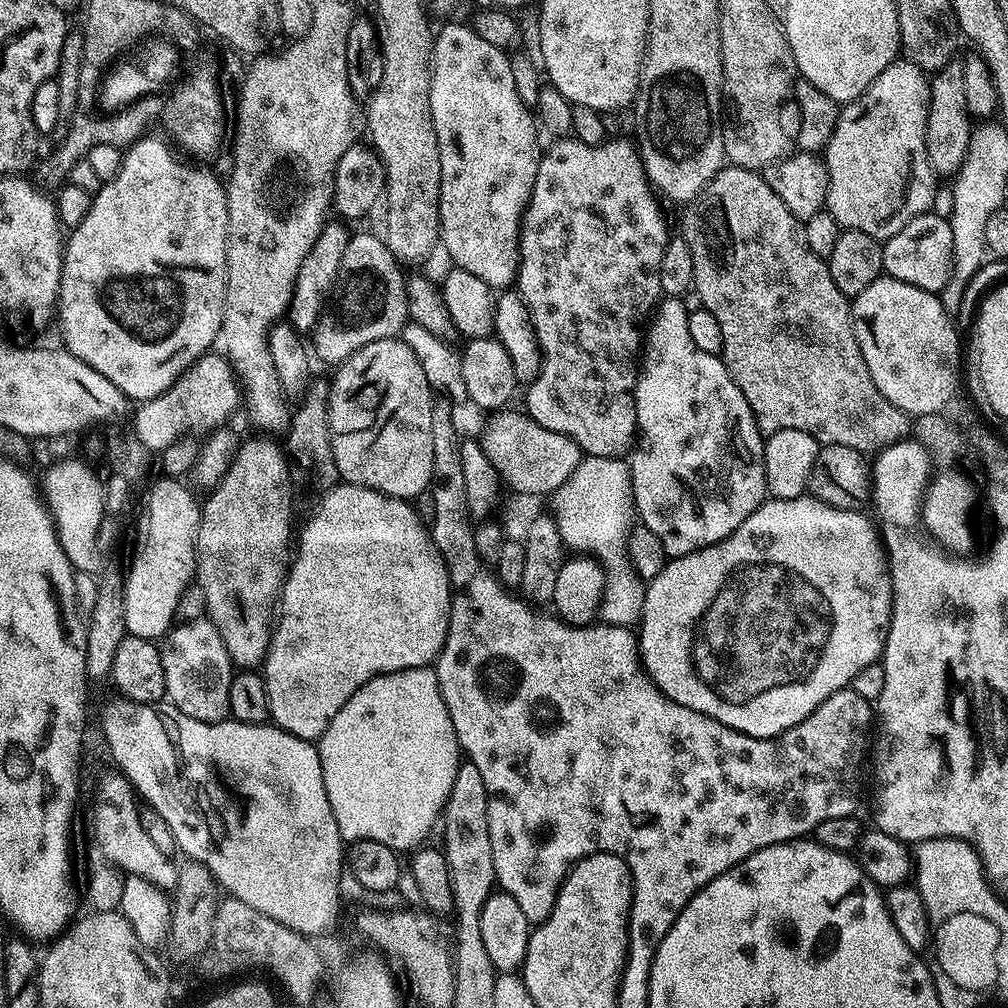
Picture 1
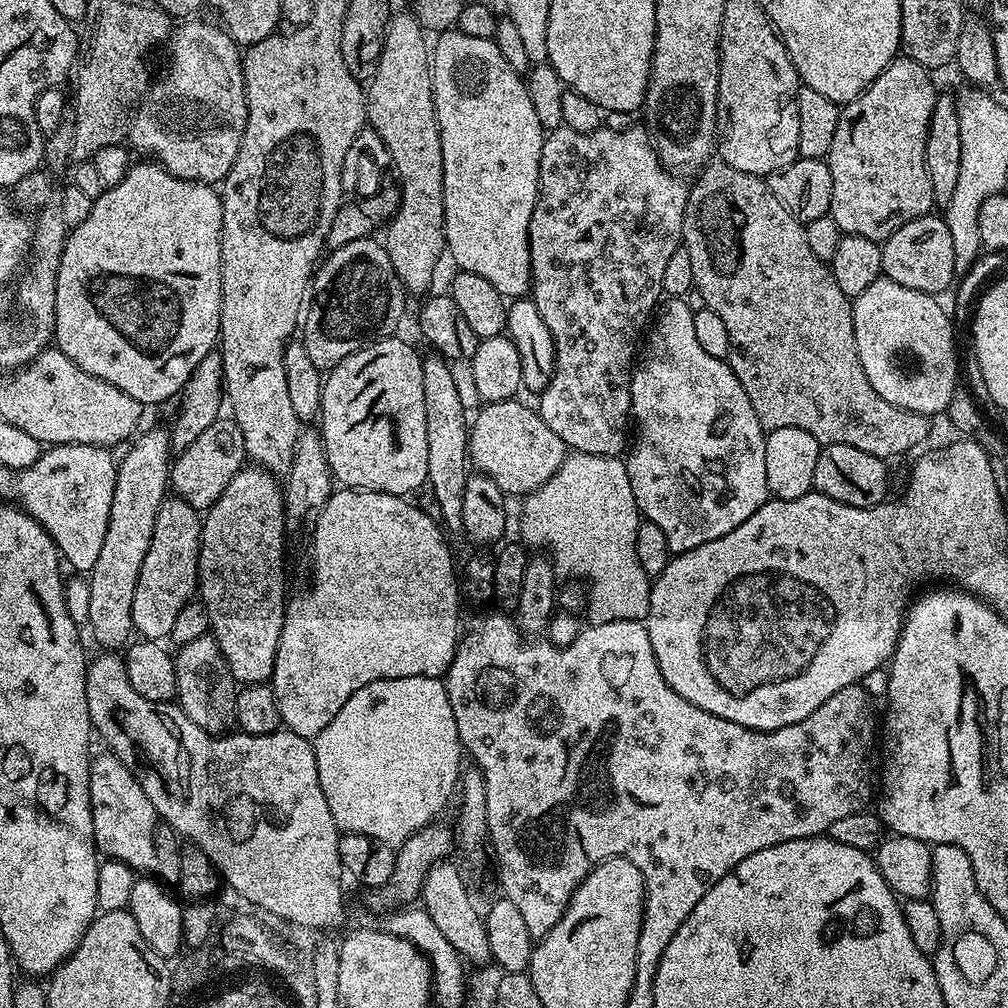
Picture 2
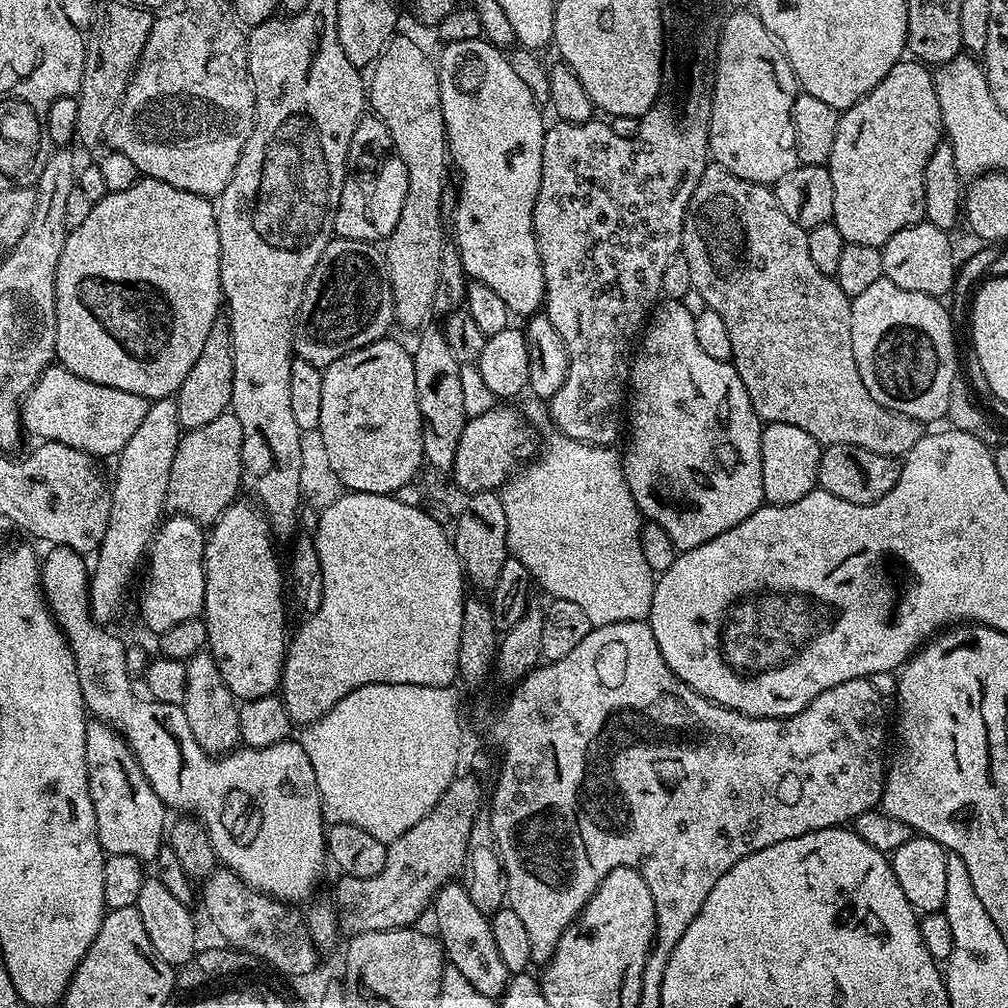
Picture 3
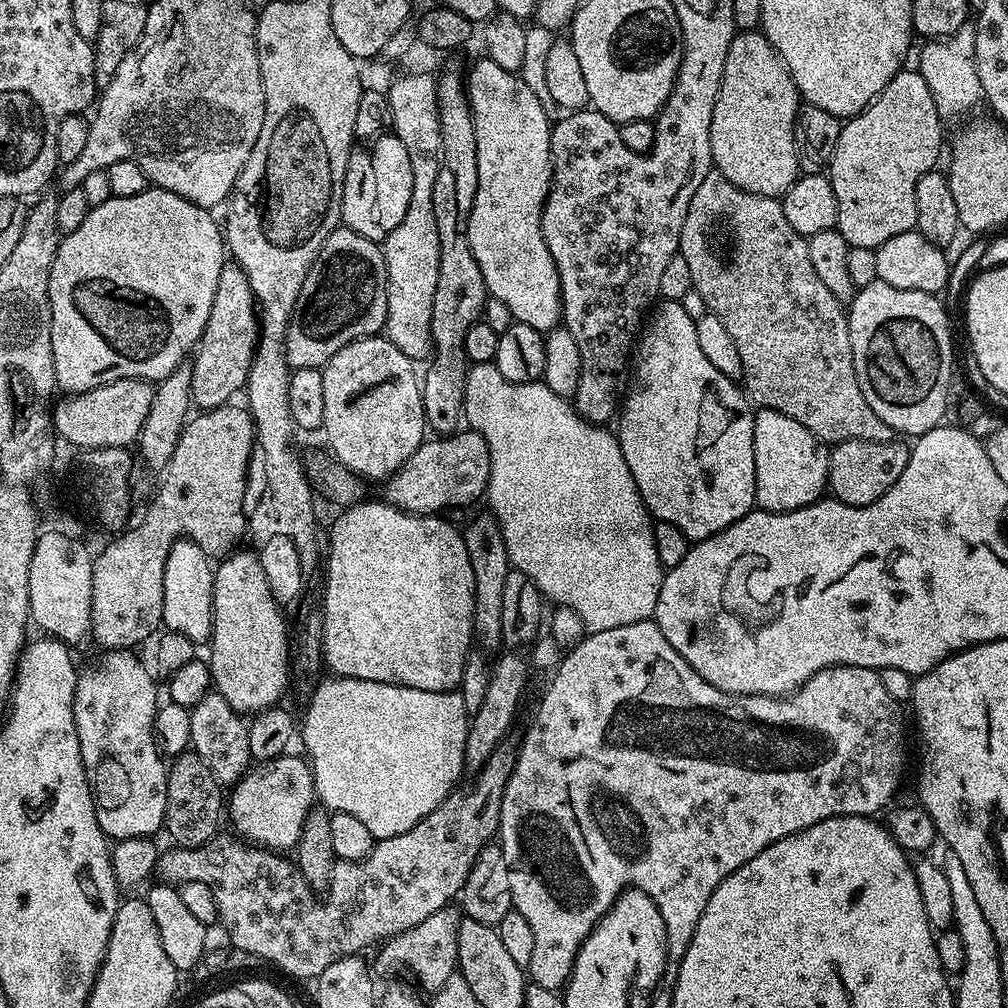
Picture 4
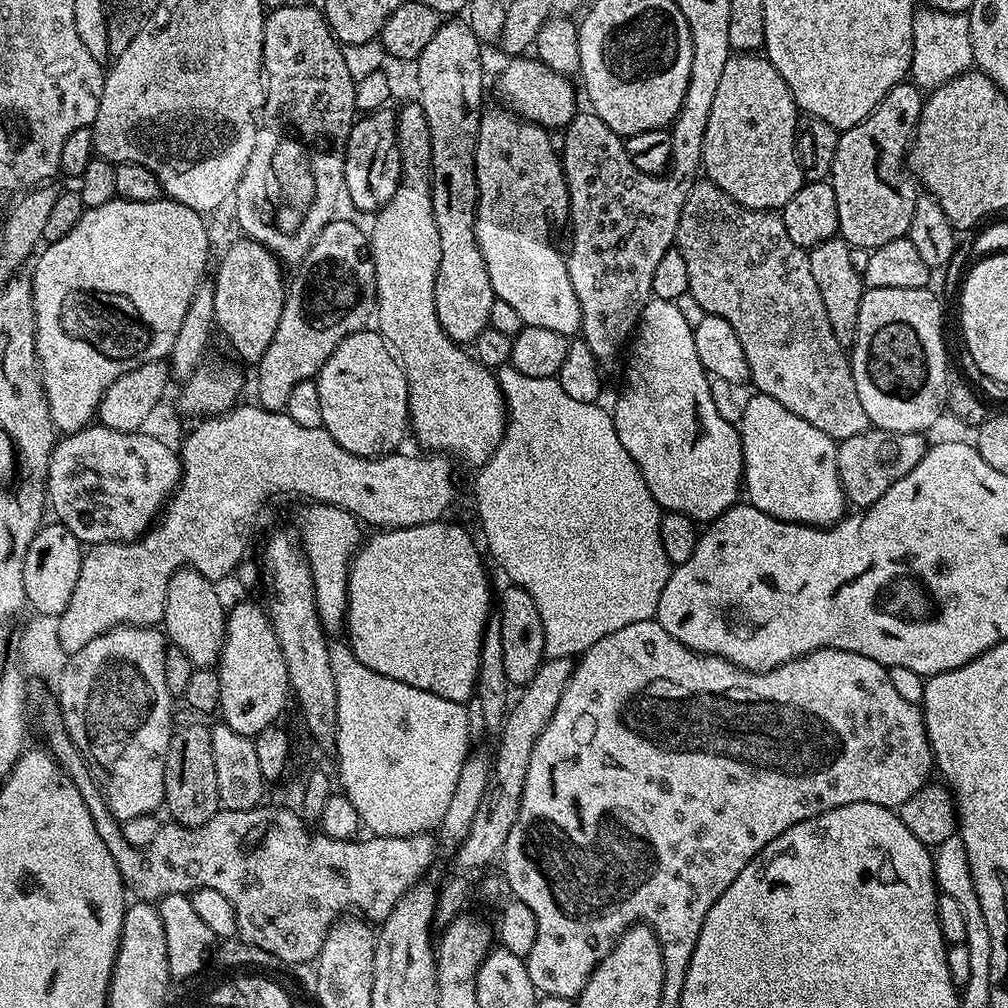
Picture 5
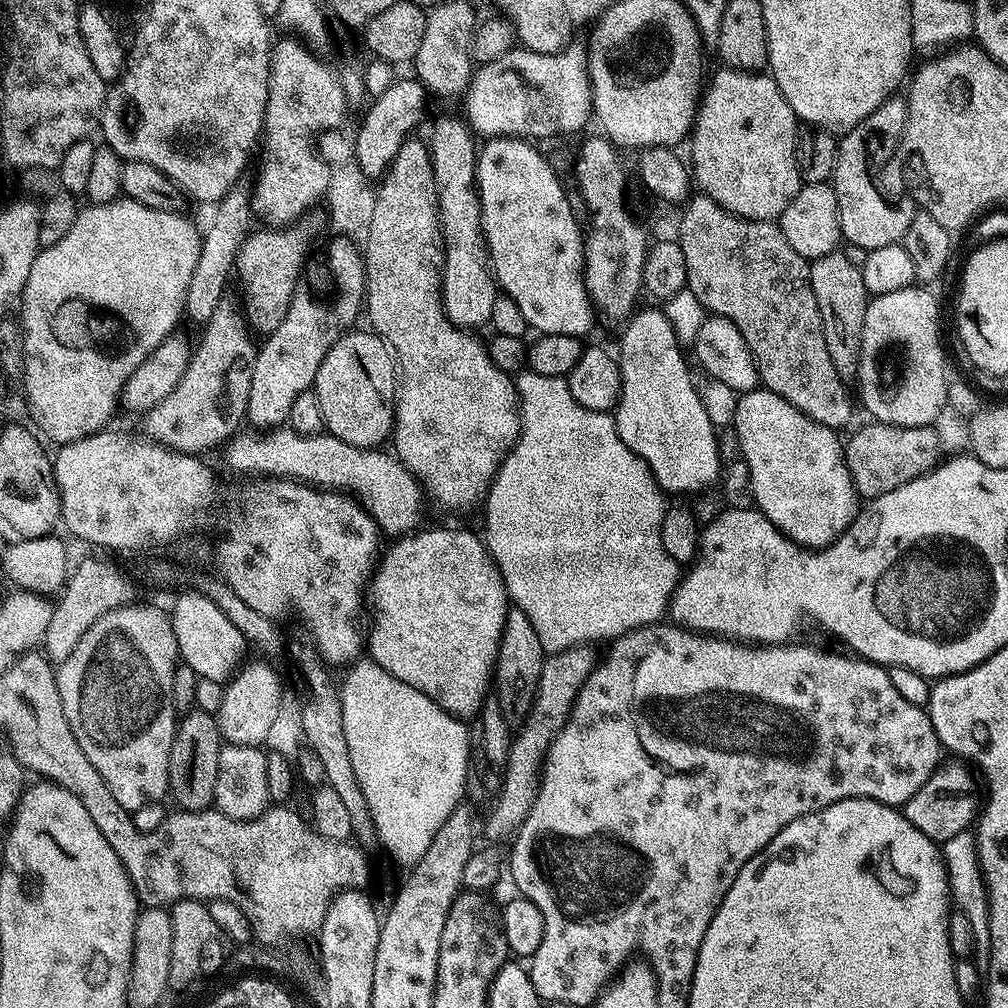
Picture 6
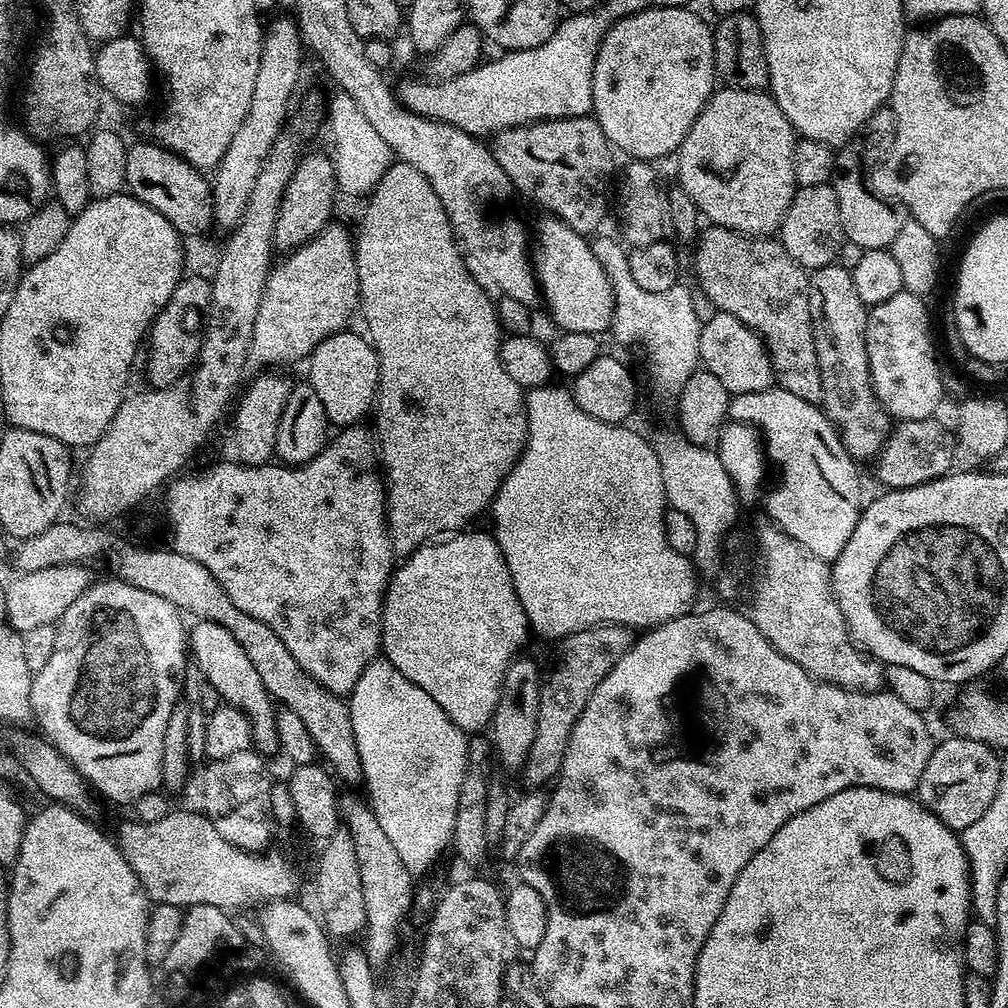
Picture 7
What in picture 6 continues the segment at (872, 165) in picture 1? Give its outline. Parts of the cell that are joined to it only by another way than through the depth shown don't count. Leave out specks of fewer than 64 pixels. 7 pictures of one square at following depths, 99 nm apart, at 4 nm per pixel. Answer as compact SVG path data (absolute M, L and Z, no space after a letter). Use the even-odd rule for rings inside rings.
M897 94L891 100L882 102L874 114L862 118L858 126L843 133L838 140L836 165L830 183L838 198L840 234L845 241L862 246L867 252L878 250L878 246L901 243L910 227L910 218L914 218L918 210L916 203L907 198L901 199L901 204L891 204L872 181L872 160L883 162L894 154L900 136L904 133L907 113L907 99Z

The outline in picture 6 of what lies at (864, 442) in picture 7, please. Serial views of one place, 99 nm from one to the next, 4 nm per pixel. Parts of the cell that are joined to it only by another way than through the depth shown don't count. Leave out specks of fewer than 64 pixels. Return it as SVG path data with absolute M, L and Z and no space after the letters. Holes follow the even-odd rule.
M837 250L811 261L808 269L810 286L818 302L818 314L824 323L824 337L826 350L830 350L830 362L834 362L834 370L838 370L841 378L855 377L856 369L860 366L864 315L870 299L866 286L862 282L860 266L851 263L841 250Z

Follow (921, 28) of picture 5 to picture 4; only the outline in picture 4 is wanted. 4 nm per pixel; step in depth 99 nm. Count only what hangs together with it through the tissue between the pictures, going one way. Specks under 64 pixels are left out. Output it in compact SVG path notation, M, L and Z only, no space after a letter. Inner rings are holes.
M969 22L949 36L941 36L939 40L929 40L920 52L918 71L926 78L926 86L930 86L930 94L934 94L934 106L938 106L938 114L945 121L955 116L967 117L976 103L981 103L982 93L978 82L978 66L974 54L976 41L976 25Z

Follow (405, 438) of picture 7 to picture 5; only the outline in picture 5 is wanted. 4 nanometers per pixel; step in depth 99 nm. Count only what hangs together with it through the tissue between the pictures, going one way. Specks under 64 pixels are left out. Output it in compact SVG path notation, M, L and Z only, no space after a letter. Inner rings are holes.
M419 102L412 104L404 104L398 108L396 112L396 143L401 154L401 180L398 182L397 192L383 204L380 211L375 213L372 224L372 232L370 228L370 255L374 262L374 274L376 275L376 310L374 313L374 324L380 333L380 337L391 348L393 356L400 361L400 367L404 369L406 374L406 382L408 383L408 419L410 421L411 431L416 432L416 440L421 444L421 449L431 450L436 454L447 454L449 457L455 458L457 461L465 460L468 464L479 466L486 463L494 454L494 450L498 450L498 446L504 437L504 429L508 423L508 414L504 402L504 395L500 389L500 383L496 380L496 374L493 369L482 366L470 355L461 345L456 344L442 330L442 326L438 322L438 314L434 310L434 282L438 274L438 262L442 254L442 246L438 242L438 226L434 222L434 206L432 205L432 151L430 150L430 130L426 122L426 114L422 110Z

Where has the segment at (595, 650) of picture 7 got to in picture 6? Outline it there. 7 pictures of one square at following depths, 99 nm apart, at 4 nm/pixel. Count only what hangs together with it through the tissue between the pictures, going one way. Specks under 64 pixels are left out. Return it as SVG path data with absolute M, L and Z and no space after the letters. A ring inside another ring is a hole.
M591 643L575 644L561 652L553 652L545 659L542 666L540 681L536 687L536 697L532 703L532 711L523 717L520 733L512 736L512 749L508 755L508 767L504 769L504 783L495 797L496 805L492 808L492 824L496 828L505 828L509 834L515 833L520 823L530 814L530 806L534 806L534 798L538 798L540 789L540 773L544 766L544 758L548 754L548 748L556 741L558 735L564 728L568 715L572 713L572 707L576 704L576 695L582 690L586 678L596 668L598 663L598 652Z

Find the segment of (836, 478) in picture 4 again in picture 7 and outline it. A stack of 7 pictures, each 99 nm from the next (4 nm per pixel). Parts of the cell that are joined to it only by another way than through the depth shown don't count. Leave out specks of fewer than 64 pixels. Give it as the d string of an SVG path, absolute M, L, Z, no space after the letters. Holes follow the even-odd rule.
M940 418L926 420L902 420L893 427L892 433L884 443L884 448L874 461L876 476L885 489L913 488L938 480L953 471L952 463L958 453L958 441L953 429L948 428Z

